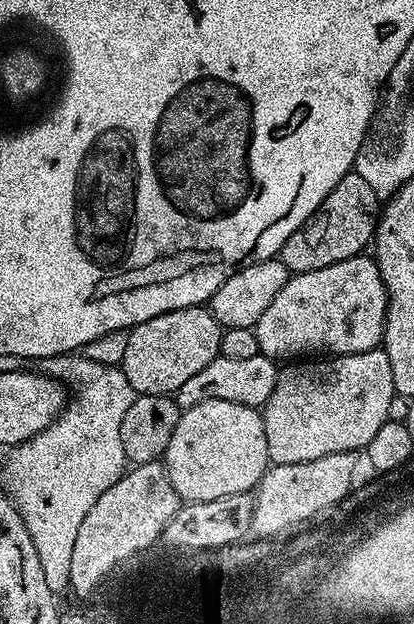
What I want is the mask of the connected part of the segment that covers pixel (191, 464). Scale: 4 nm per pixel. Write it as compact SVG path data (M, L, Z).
M217 399L183 408L162 462L184 503L251 492L270 466L263 414L255 407Z

